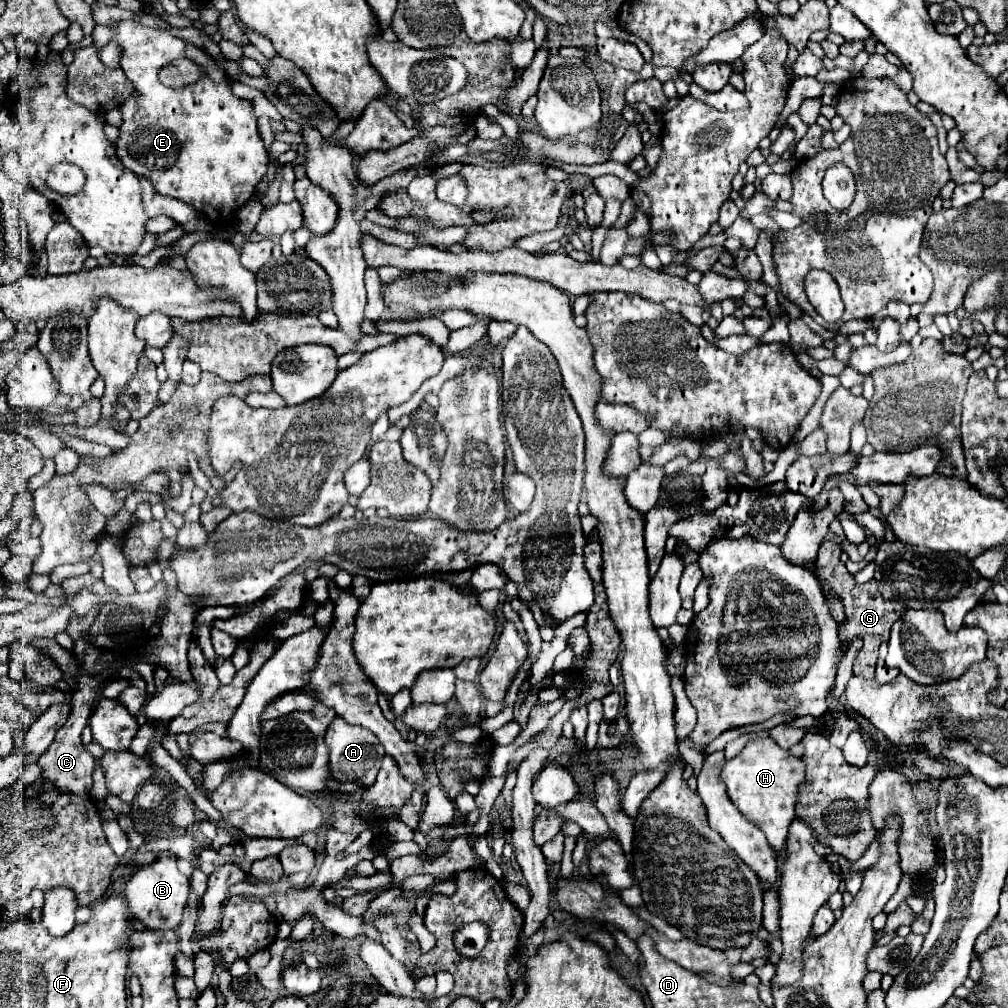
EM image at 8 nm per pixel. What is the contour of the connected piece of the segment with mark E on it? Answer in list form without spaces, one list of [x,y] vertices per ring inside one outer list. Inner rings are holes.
[[[116,19],[110,25],[114,27],[112,41],[122,47],[120,67],[134,87],[134,95],[120,107],[122,125],[118,127],[120,135],[114,143],[120,163],[136,175],[150,179],[158,193],[176,197],[202,211],[214,225],[230,225],[234,219],[236,205],[246,203],[252,197],[258,181],[268,171],[268,153],[258,133],[256,117],[252,115],[252,105],[246,99],[234,97],[230,79],[218,61],[214,61],[208,53],[194,47],[192,43],[178,39],[168,29],[154,29],[142,25],[138,19]],[[180,57],[192,59],[198,65],[206,67],[206,77],[180,89],[164,87],[158,81],[160,67]]]

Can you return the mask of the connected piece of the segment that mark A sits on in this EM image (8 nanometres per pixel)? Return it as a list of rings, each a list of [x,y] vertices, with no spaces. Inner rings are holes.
[[[336,717],[326,733],[324,743],[328,747],[328,757],[330,757],[328,769],[330,769],[332,777],[336,777],[338,781],[348,781],[352,785],[360,785],[362,789],[368,789],[374,783],[380,763],[382,763],[382,757],[386,753],[372,731],[366,731],[364,727],[358,727],[358,725],[350,725],[344,719]]]

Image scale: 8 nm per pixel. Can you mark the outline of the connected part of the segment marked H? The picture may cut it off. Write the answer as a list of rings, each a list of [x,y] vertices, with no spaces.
[[[756,737],[746,743],[746,747],[722,767],[722,781],[726,793],[736,809],[764,831],[768,845],[774,849],[784,849],[788,837],[788,825],[796,817],[796,785],[804,781],[802,759],[792,757],[786,749],[778,747],[770,737]]]

